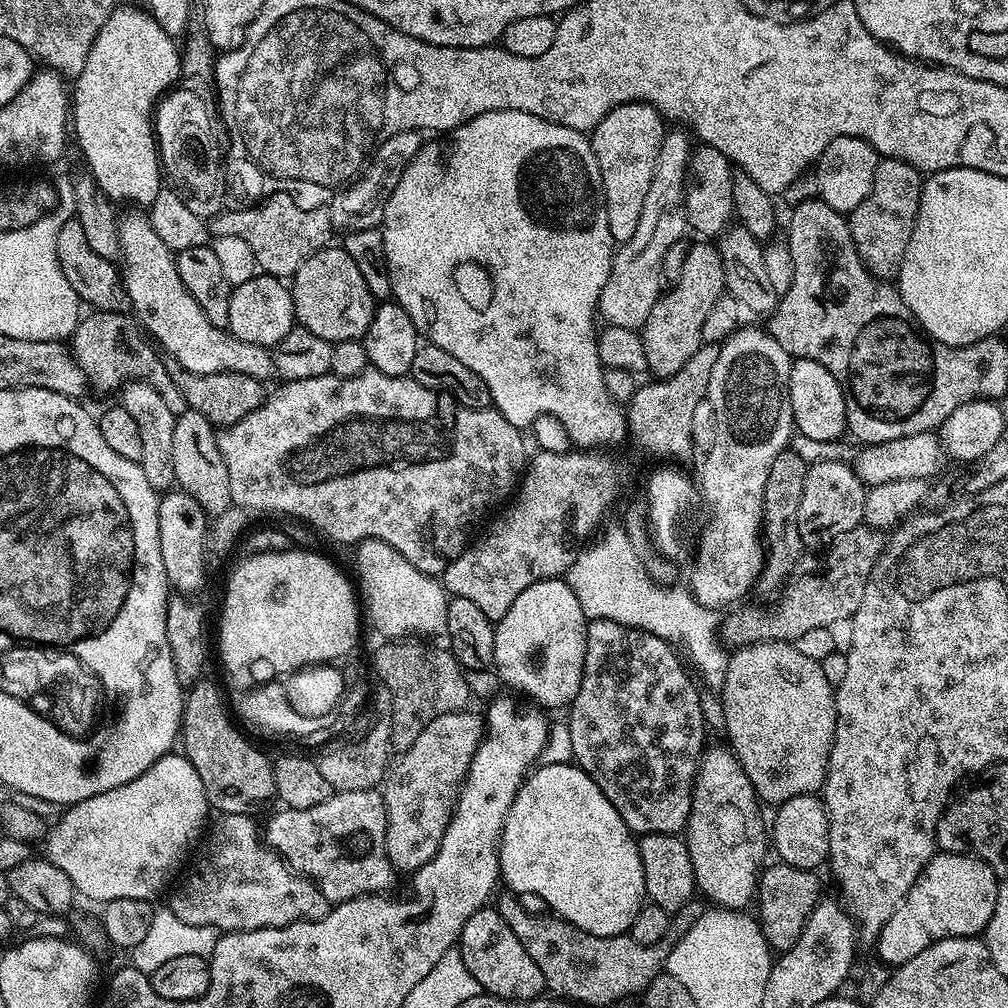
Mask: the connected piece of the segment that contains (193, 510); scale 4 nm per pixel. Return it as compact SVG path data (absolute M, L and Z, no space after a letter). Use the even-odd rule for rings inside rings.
M169 490L159 497L158 538L168 583L177 593L195 594L204 584L204 556L210 517L186 492Z

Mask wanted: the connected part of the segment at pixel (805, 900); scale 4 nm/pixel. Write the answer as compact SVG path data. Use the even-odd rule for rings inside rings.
M779 862L769 863L760 873L758 881L758 919L760 929L766 938L769 948L777 953L790 950L794 942L798 942L798 934L806 926L814 906L822 899L820 880L815 871L807 868L795 868Z

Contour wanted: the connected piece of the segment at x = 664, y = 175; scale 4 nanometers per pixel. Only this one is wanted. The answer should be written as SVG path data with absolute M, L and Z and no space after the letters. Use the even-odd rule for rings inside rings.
M676 130L680 132L669 131L665 135L664 141L662 142L662 150L658 150L658 162L654 166L654 178L650 181L650 190L646 194L646 203L642 206L642 218L638 218L638 230L634 230L634 238L630 238L630 242L619 245L615 249L612 258L612 269L610 270L610 278L606 278L606 282L599 285L598 291L600 294L600 302L598 305L598 312L601 317L605 316L605 321L608 324L613 324L614 326L626 326L627 328L635 328L637 330L643 329L646 318L650 318L650 310L654 310L654 302L659 300L662 295L662 258L666 258L666 250L670 250L670 246L674 246L674 242L679 240L684 240L686 234L686 229L688 228L688 219L684 213L684 175L688 169L688 160L692 156L694 151L694 140L687 131Z

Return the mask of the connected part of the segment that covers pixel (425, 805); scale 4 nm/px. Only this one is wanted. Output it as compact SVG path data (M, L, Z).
M472 711L446 712L434 718L412 746L395 757L382 781L386 806L384 845L397 873L416 872L436 856L442 834L446 834L446 826L456 809L460 785L486 731L485 717Z

